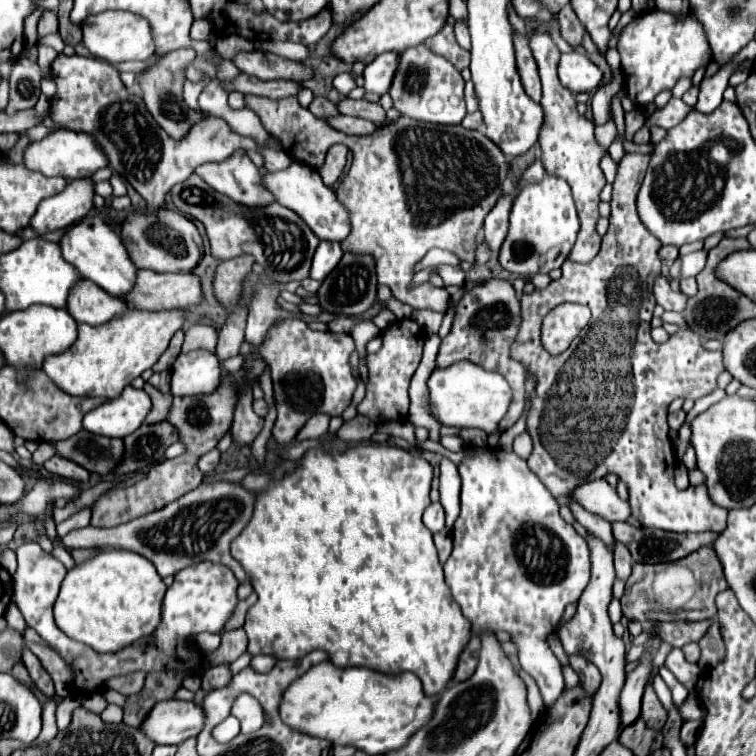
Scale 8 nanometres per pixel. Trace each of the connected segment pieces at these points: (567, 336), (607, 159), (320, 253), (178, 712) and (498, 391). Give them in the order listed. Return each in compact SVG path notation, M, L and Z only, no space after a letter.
M561 304L547 314L543 324L543 346L555 356L565 352L581 328L589 322L591 310L579 304Z
M605 154L605 156L601 158L599 168L601 168L601 172L605 174L605 180L607 180L607 182L613 182L613 180L615 180L615 174L617 174L617 162L615 162L609 154Z
M321 242L315 256L313 256L313 266L311 266L311 278L313 280L325 280L329 272L339 264L343 258L343 250L337 242Z
M181 700L157 702L139 726L155 744L181 744L185 738L197 736L201 728L201 706Z
M459 362L443 370L433 370L427 380L429 412L441 426L455 428L481 428L487 434L497 432L499 420L505 416L511 402L511 386L497 372L487 372L477 364Z

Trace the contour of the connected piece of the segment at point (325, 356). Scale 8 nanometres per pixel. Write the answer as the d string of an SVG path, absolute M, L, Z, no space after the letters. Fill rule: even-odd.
M287 318L281 322L281 326L269 330L261 346L261 354L269 364L273 376L273 392L277 404L273 438L279 446L289 446L291 440L297 436L299 428L313 414L323 412L329 416L341 416L343 410L351 404L355 392L355 378L349 366L349 356L353 350L355 342L349 334L335 334L331 330L309 330L305 322L293 318Z

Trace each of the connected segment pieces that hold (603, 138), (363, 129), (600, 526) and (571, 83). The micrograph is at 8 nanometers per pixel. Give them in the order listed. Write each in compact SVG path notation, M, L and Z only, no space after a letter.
M609 116L607 124L595 128L595 136L597 136L599 144L603 144L605 148L609 148L609 144L611 144L611 142L615 140L615 136L617 136L617 128L615 128L615 122L613 122L613 116Z
M335 116L335 118L329 118L327 120L335 130L341 130L345 134L359 134L359 136L365 136L365 134L371 134L375 132L375 124L369 122L369 120L363 120L363 118L355 118L355 116Z
M557 498L559 500L559 504L567 504L571 510L573 510L573 514L575 514L575 518L577 518L577 522L581 524L581 526L585 526L591 534L595 534L597 538L601 538L605 544L609 544L609 548L613 548L613 544L615 544L615 540L613 540L613 534L611 534L611 522L607 522L607 520L603 520L601 516L595 516L595 514L589 514L589 512L585 512L579 504L571 504L571 500L569 498Z
M561 54L559 60L559 80L573 94L593 92L599 88L601 70L583 54Z

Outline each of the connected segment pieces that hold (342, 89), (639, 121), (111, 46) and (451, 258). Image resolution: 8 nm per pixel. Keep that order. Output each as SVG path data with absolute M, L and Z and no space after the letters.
M339 74L337 78L333 80L333 86L344 96L347 96L357 84L355 84L355 80L353 80L353 76L351 74Z
M633 108L631 112L625 112L625 140L633 142L635 132L645 124L645 116L639 114L637 108Z
M101 12L95 16L87 16L87 20L83 20L81 24L81 32L83 32L83 46L97 58L103 58L111 64L119 64L119 62L145 62L153 56L153 40L151 40L151 30L149 30L149 22L141 16L135 16L133 12Z
M431 250L427 252L427 258L423 258L417 266L415 266L415 272L427 268L427 266L439 266L439 264L451 264L451 266L459 266L459 258L451 252L445 252L445 250Z

